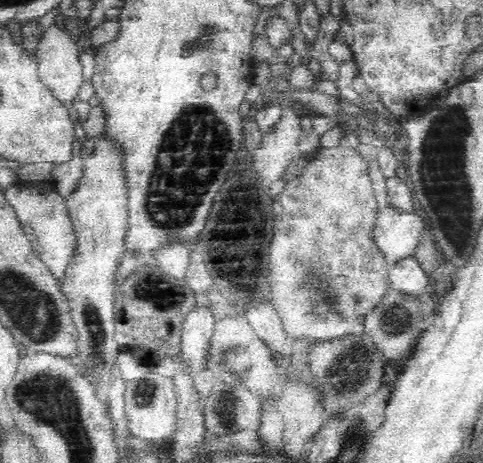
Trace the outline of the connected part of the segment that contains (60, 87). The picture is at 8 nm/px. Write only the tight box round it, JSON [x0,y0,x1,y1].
[34,24,85,104]

